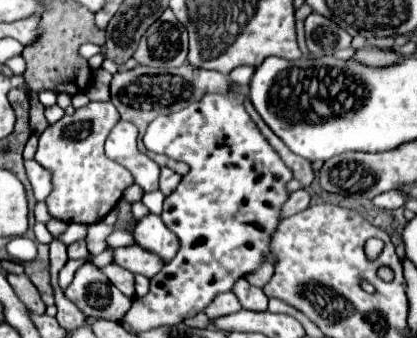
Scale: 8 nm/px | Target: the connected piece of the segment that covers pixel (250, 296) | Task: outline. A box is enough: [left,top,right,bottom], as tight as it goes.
[232,278,268,312]

